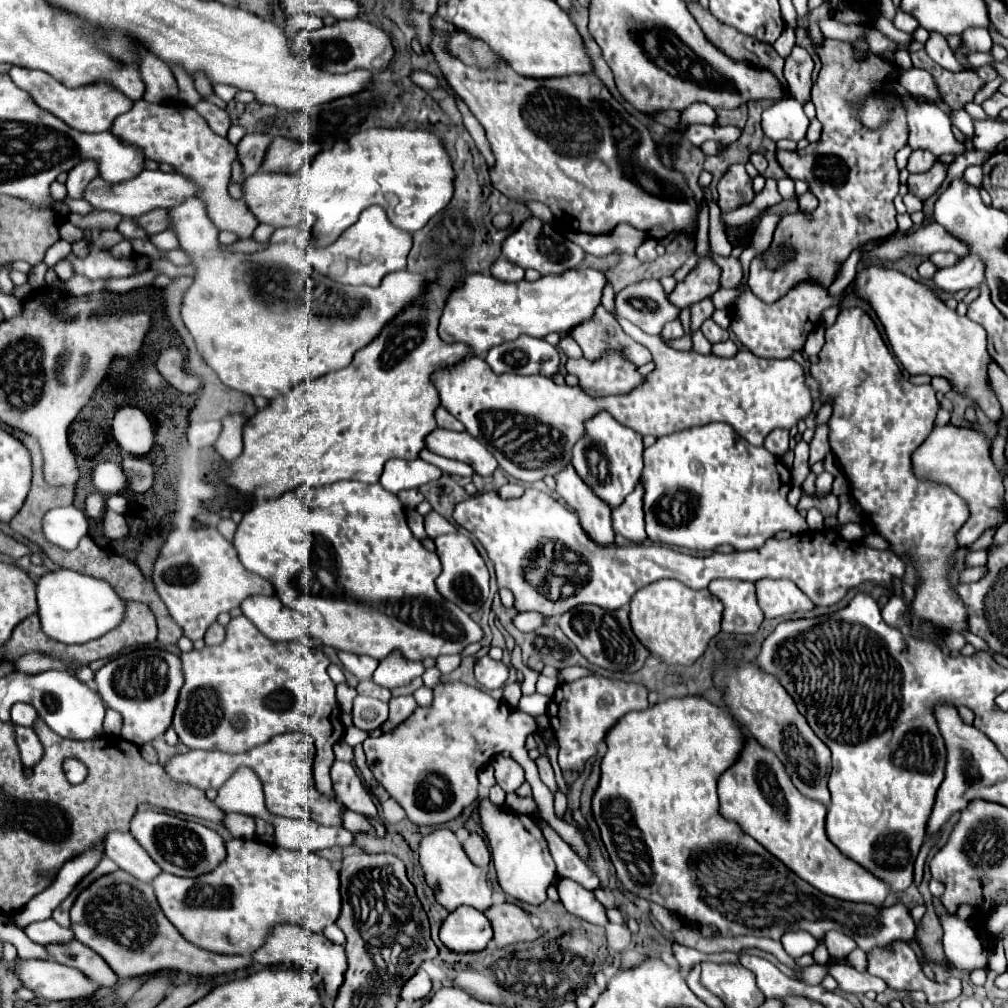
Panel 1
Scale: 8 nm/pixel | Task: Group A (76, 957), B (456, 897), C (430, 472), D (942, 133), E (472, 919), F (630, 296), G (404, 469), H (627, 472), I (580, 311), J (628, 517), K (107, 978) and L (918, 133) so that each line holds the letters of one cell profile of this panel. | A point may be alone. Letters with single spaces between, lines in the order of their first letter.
A K
B
C G
D L
E
F
H
I
J

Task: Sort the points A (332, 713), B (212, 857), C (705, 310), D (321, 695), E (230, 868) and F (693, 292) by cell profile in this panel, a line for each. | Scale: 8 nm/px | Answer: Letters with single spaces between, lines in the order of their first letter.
A D
B
C
E
F

